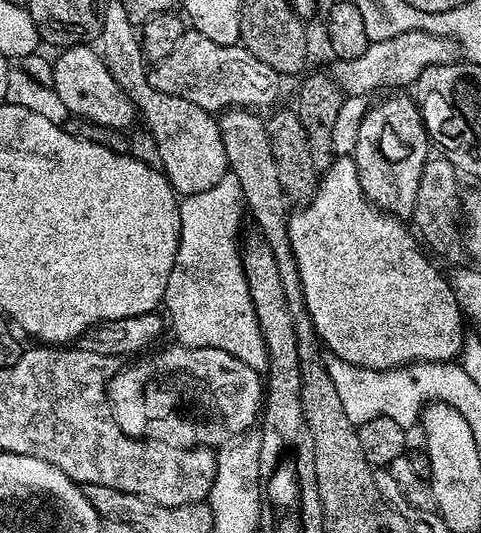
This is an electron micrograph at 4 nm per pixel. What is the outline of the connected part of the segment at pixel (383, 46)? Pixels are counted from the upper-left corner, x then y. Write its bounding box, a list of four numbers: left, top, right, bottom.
[330,30,462,96]

